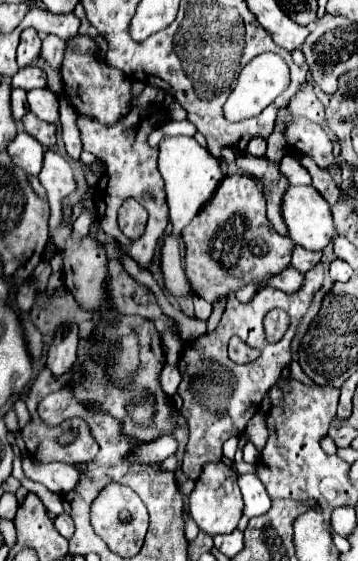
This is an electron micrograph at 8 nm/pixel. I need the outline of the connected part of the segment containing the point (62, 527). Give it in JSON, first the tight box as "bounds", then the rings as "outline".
{"bounds":[54,513,74,539],"outline":[[[68,513],[56,515],[56,517],[54,517],[54,527],[56,527],[56,531],[58,531],[62,537],[66,537],[66,539],[74,533],[74,521],[72,521],[72,517],[70,517]]]}

